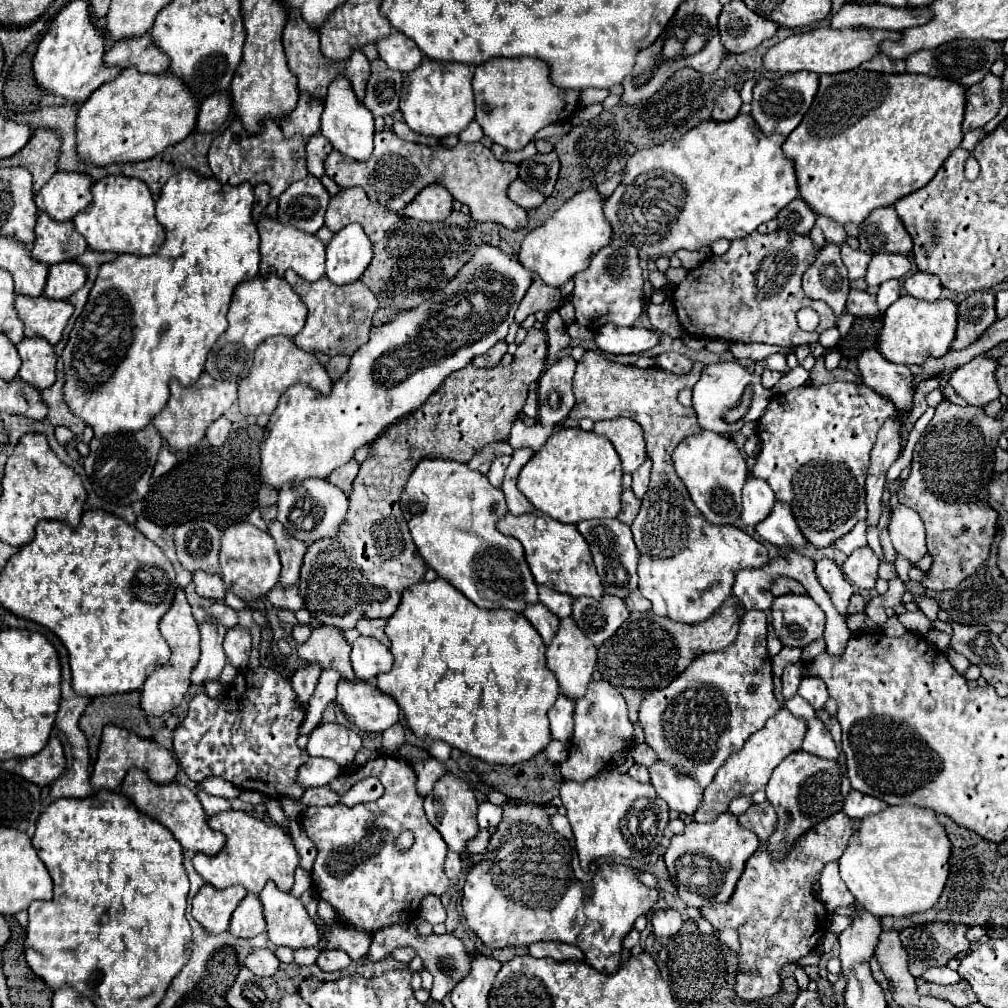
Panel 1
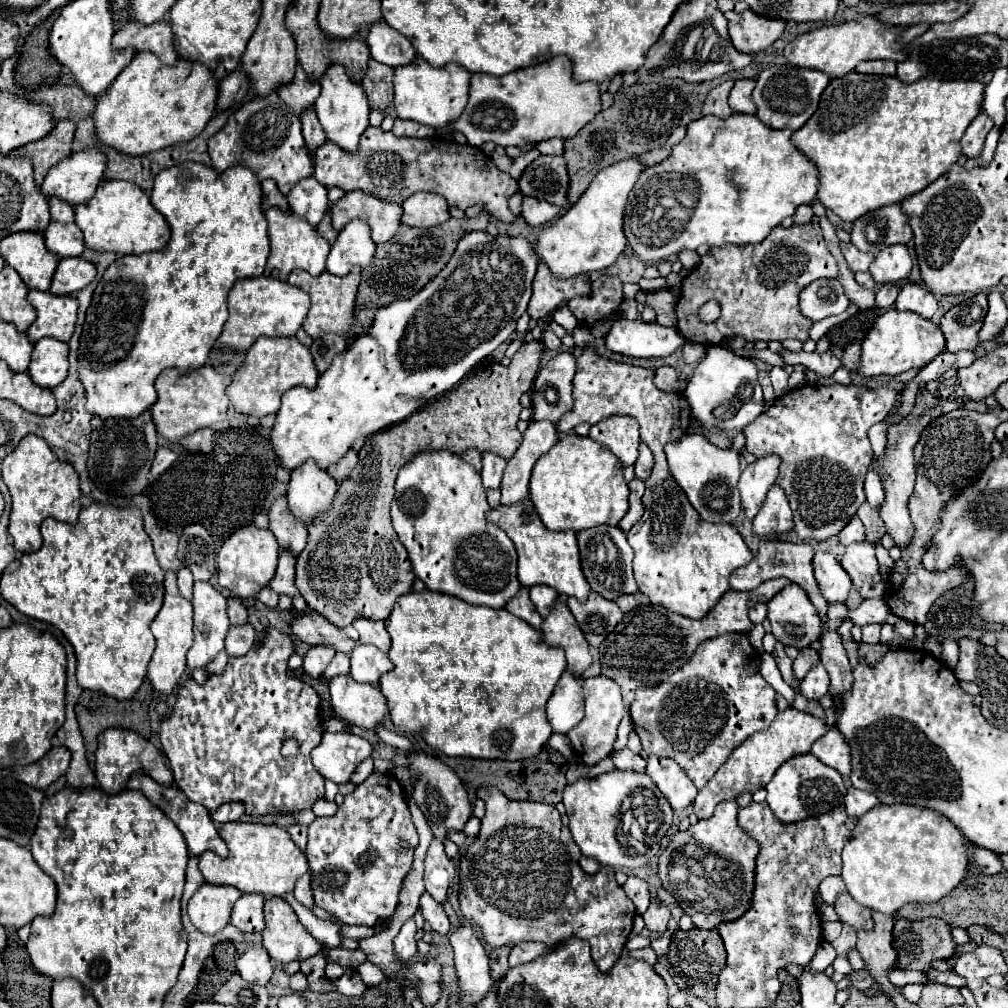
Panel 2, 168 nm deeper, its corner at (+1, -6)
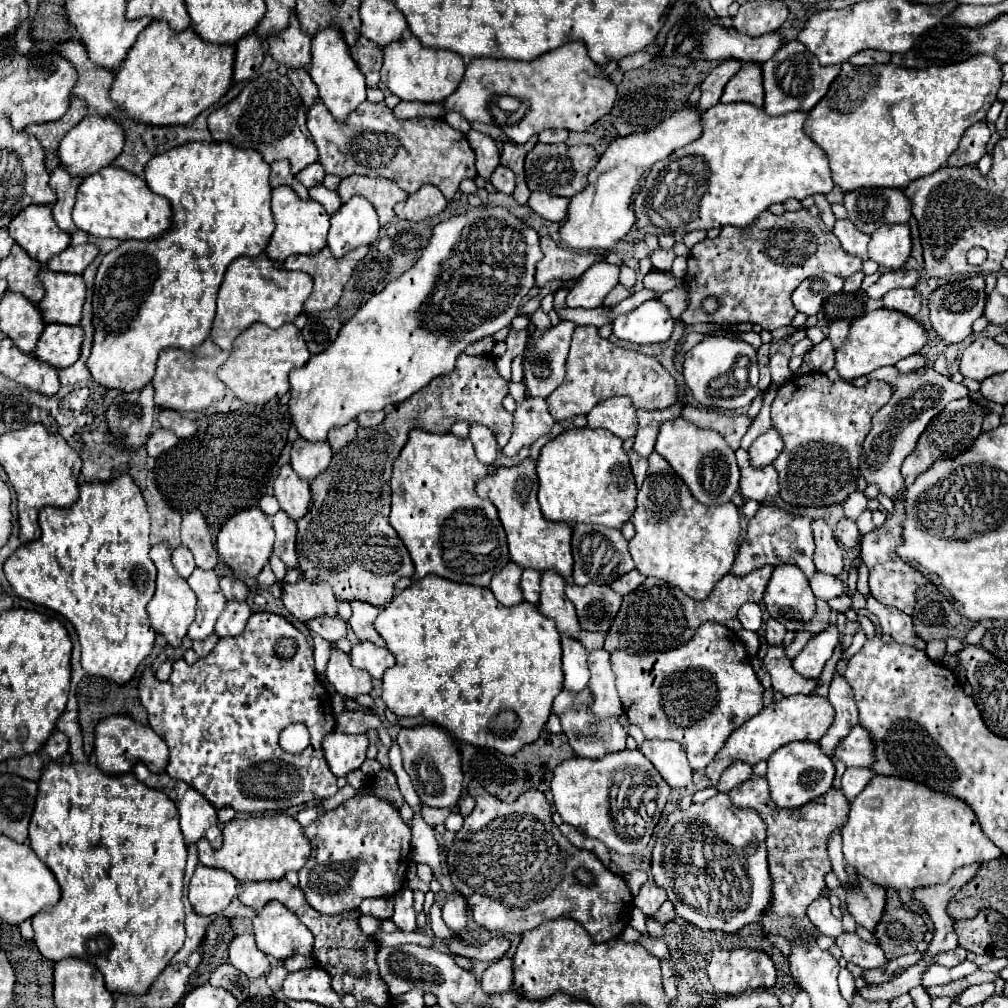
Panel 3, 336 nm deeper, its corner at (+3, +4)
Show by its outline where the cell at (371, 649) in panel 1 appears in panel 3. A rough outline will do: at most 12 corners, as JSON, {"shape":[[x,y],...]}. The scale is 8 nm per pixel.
{"shape":[[372,642],[352,646],[354,668],[370,672],[380,680],[384,670],[394,666],[390,650]]}

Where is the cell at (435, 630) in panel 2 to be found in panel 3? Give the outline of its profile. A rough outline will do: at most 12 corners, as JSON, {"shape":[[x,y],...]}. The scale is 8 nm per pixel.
{"shape":[[424,576],[376,618],[382,700],[502,754],[562,686],[536,606]]}

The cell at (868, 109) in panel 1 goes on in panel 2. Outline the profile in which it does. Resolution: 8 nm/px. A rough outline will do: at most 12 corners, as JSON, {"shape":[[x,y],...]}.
{"shape":[[832,78],[792,144],[842,220],[958,160],[976,80]]}

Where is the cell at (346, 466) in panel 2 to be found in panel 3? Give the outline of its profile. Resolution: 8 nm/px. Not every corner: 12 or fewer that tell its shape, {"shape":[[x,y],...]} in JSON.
{"shape":[[358,422],[332,430],[328,444],[332,452],[340,452],[356,436]]}

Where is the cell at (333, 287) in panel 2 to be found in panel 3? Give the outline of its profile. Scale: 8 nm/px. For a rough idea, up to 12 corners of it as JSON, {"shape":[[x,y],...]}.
{"shape":[[360,246],[344,258],[324,248],[316,256],[286,258],[286,270],[306,272],[314,290],[304,312],[334,308]]}

